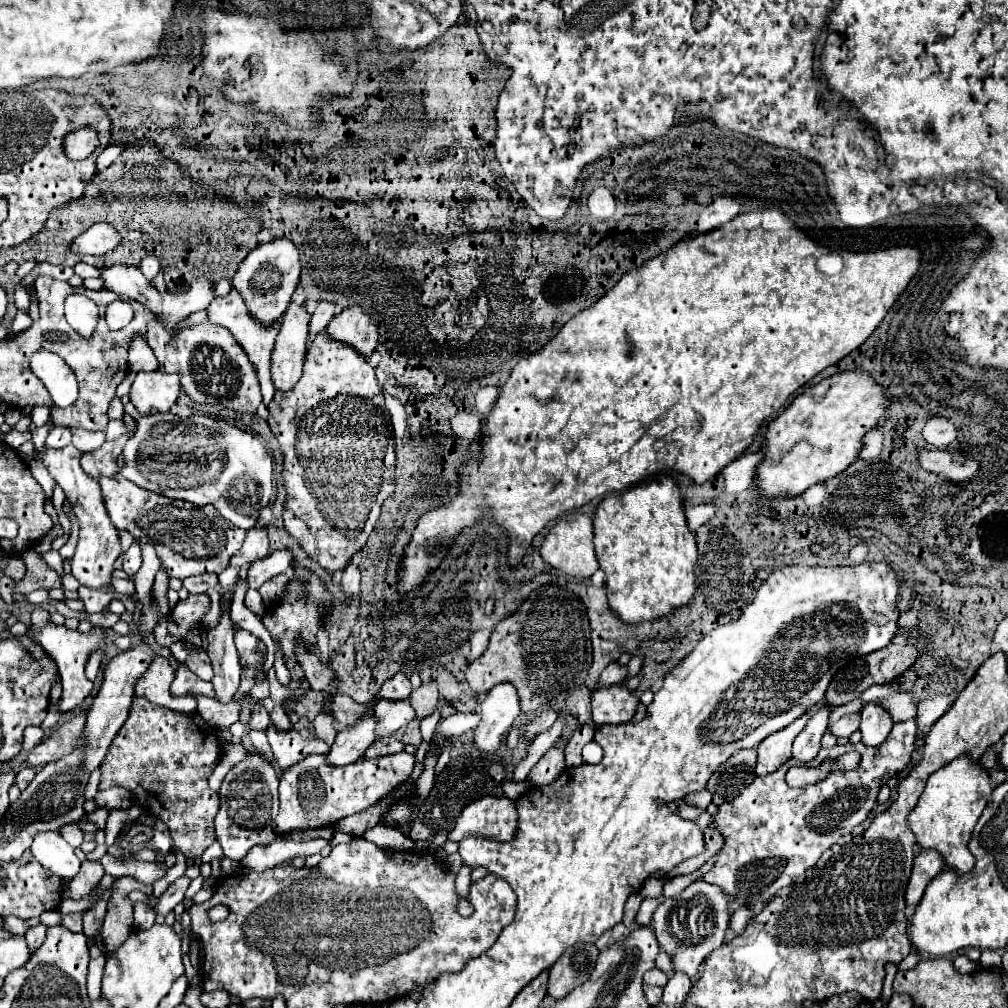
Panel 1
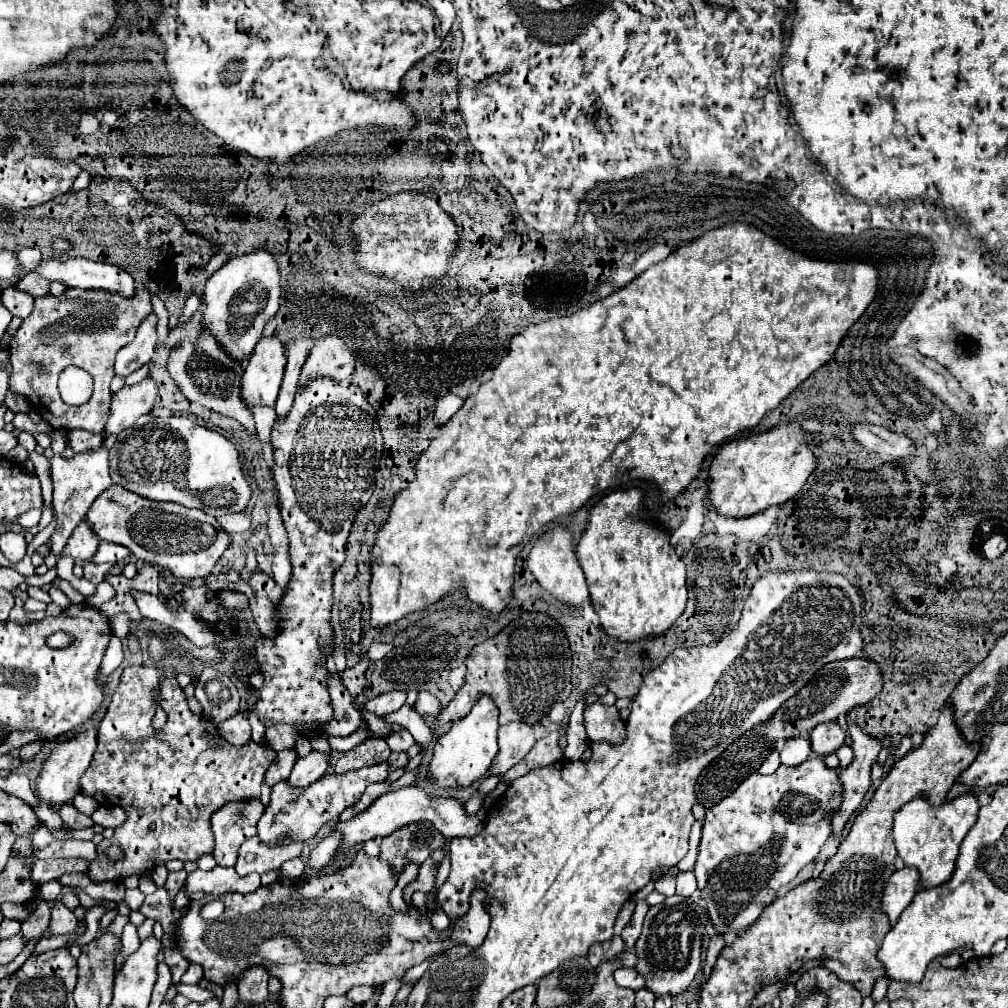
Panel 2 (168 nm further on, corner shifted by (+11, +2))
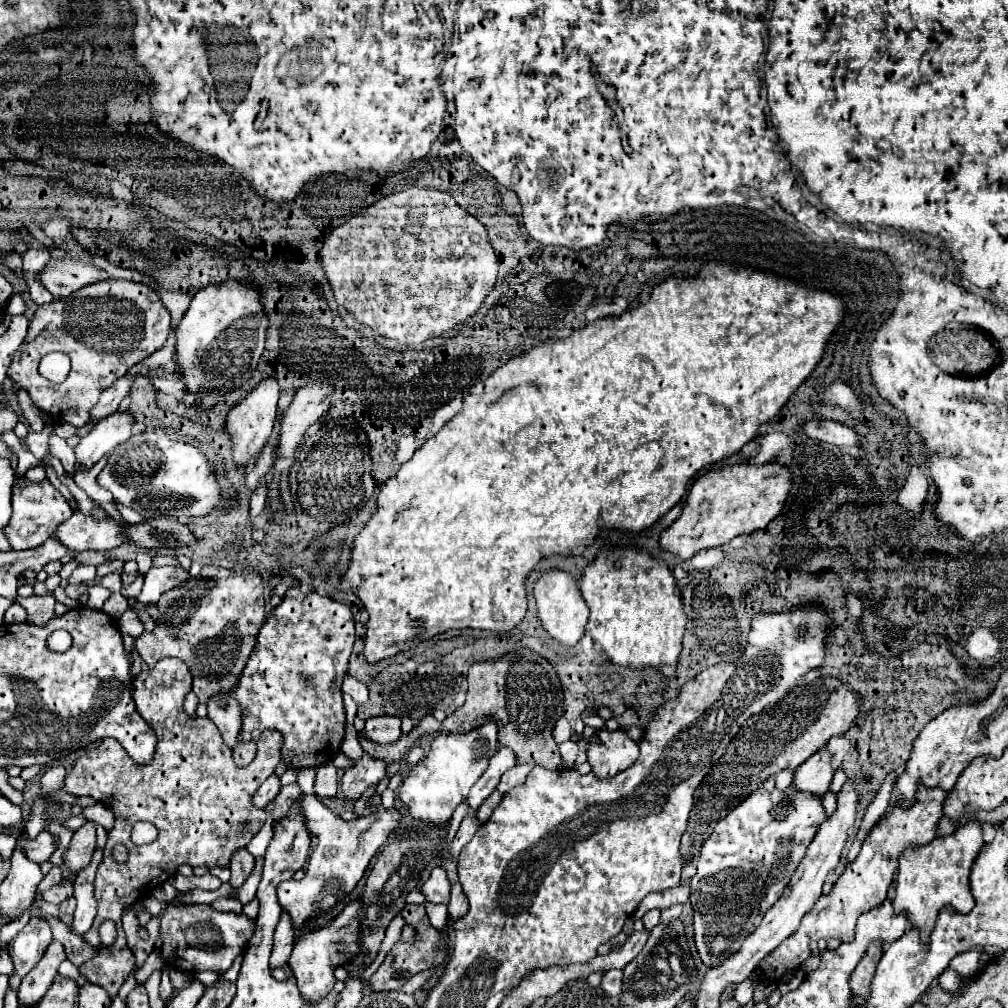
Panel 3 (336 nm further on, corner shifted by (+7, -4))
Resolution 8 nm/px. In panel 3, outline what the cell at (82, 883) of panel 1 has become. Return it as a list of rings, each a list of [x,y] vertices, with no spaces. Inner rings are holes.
[[[52,941],[42,959],[38,961],[38,965],[22,979],[20,989],[18,989],[18,999],[20,1005],[24,1007],[32,1007],[36,1001],[40,1001],[40,997],[44,997],[44,993],[48,991],[48,987],[52,985],[56,973],[58,973],[58,965],[66,959],[64,947],[60,941]]]

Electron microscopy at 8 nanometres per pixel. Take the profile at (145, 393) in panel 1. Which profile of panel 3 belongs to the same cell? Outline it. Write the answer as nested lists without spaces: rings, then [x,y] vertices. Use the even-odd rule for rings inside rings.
[[[116,411],[102,419],[92,433],[88,433],[76,447],[76,463],[88,469],[98,463],[98,459],[110,453],[122,441],[132,437],[132,427],[136,419],[130,411]]]

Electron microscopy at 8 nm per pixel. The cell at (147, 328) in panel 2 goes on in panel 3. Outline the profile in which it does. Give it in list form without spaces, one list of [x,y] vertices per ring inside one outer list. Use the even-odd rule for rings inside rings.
[[[122,375],[118,377],[102,395],[100,395],[100,401],[96,403],[96,407],[92,409],[92,419],[104,419],[108,417],[110,413],[114,413],[120,405],[120,401],[130,393],[134,381],[136,381],[138,375]]]

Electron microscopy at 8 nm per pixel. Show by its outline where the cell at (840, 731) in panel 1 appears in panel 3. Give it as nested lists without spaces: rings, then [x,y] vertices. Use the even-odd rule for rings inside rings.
[[[822,747],[808,761],[804,761],[804,765],[800,765],[796,769],[794,785],[798,789],[810,791],[810,793],[820,793],[820,797],[824,797],[824,793],[828,791],[828,787],[832,783],[832,777],[834,777],[832,755],[826,747]]]

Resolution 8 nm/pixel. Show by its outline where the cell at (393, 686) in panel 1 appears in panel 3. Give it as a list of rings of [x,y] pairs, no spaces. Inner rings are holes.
[[[394,715],[370,717],[366,721],[364,735],[376,743],[394,743],[402,735],[400,717],[394,717]]]

